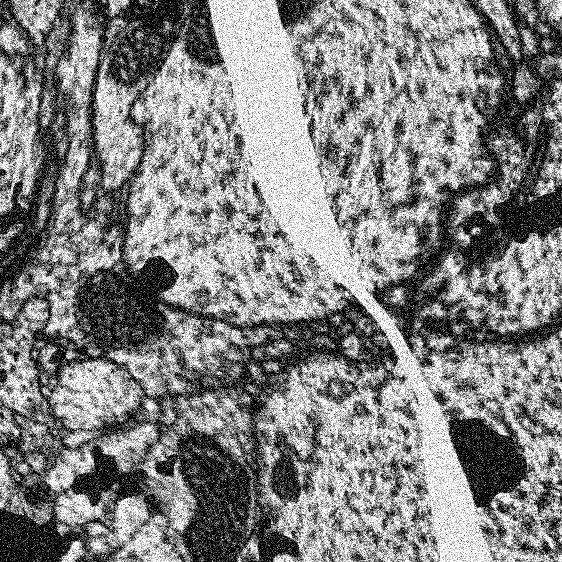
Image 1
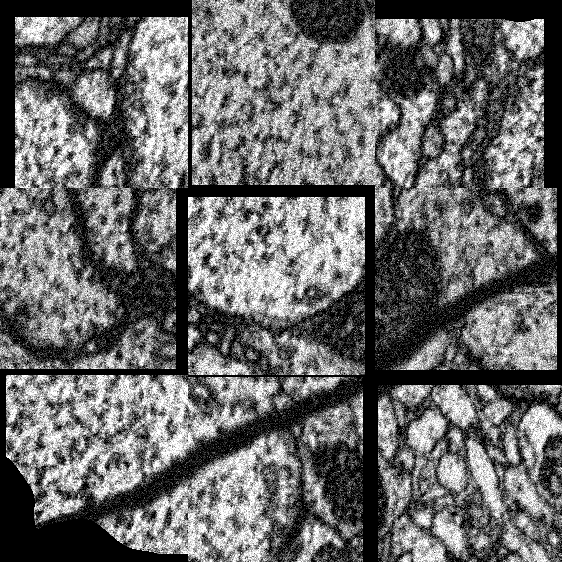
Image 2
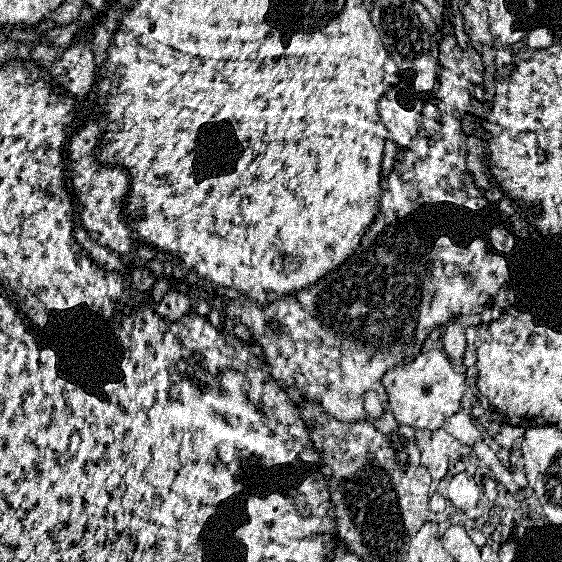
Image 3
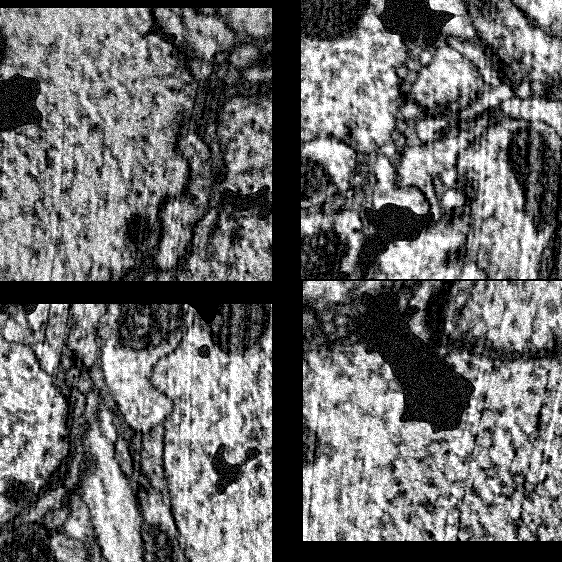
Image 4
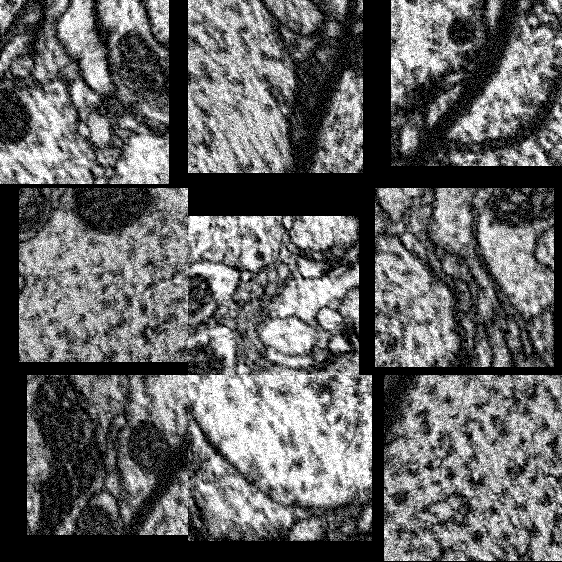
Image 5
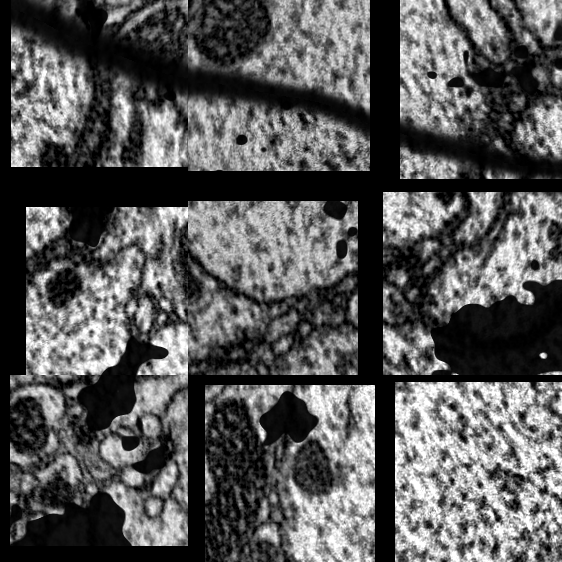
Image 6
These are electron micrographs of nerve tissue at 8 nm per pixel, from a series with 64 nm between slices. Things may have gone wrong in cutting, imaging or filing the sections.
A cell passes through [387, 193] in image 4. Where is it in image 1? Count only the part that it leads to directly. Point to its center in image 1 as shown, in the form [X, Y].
[83, 505]

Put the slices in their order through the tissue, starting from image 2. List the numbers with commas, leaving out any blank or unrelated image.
2, 3, 1, 6, 5, 4

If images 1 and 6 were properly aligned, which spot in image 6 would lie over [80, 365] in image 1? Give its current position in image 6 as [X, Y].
[169, 332]

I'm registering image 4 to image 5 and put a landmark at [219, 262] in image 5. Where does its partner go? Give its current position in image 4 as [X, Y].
[328, 142]

